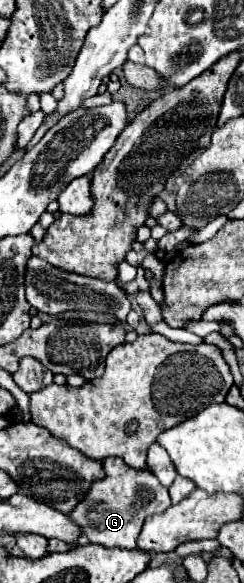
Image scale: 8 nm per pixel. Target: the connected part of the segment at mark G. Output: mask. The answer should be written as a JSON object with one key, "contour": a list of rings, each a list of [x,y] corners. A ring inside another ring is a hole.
{"contour":[[[106,457],[102,459],[102,465],[106,469],[106,477],[90,485],[90,493],[86,493],[86,497],[68,513],[68,517],[80,525],[80,531],[90,539],[90,543],[134,549],[146,517],[164,513],[172,505],[168,489],[160,485],[160,481],[148,469],[134,469],[120,457]]]}

